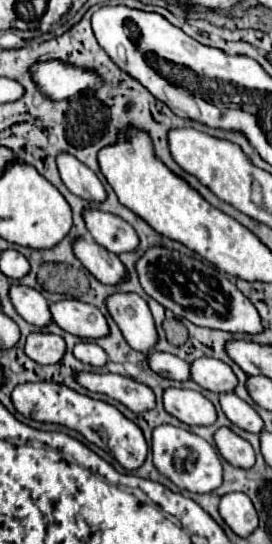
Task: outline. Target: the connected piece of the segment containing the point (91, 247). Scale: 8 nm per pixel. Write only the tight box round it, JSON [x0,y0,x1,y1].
[73,237,125,285]

